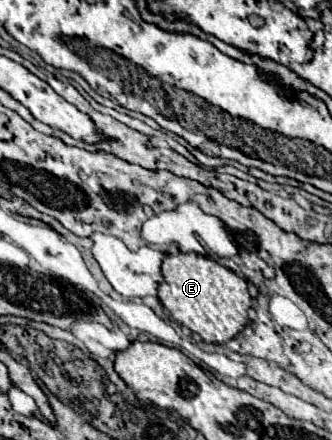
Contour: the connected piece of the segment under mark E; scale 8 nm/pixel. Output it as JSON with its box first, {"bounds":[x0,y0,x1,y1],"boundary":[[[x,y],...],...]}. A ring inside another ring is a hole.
{"bounds":[158,252,252,344],"boundary":[[[194,252],[166,254],[162,260],[164,280],[158,286],[158,298],[170,312],[172,320],[198,334],[204,342],[222,344],[234,338],[248,324],[248,310],[252,298],[246,288],[246,280],[236,272],[220,266],[216,260]]]}

